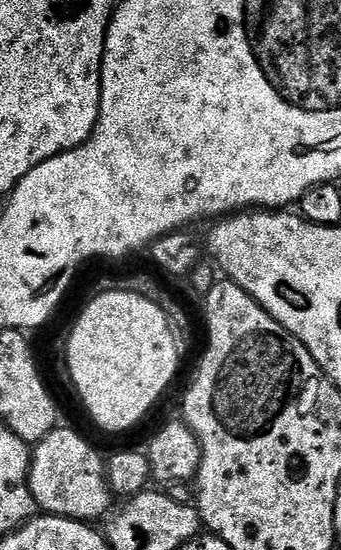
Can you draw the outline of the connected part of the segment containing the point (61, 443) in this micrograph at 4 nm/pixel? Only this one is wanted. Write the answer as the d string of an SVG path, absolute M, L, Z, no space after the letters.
M54 428L44 440L33 446L30 455L30 494L43 514L67 517L73 521L97 522L97 517L105 518L111 512L112 502L110 488L106 486L103 454L98 454L76 430L62 428Z

